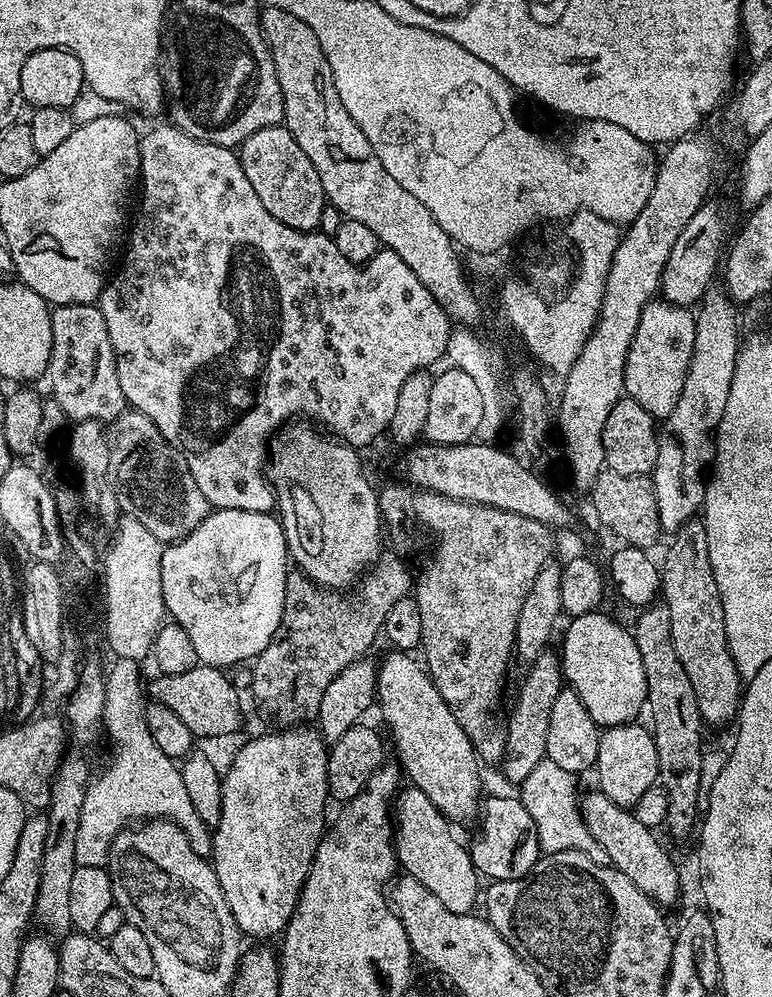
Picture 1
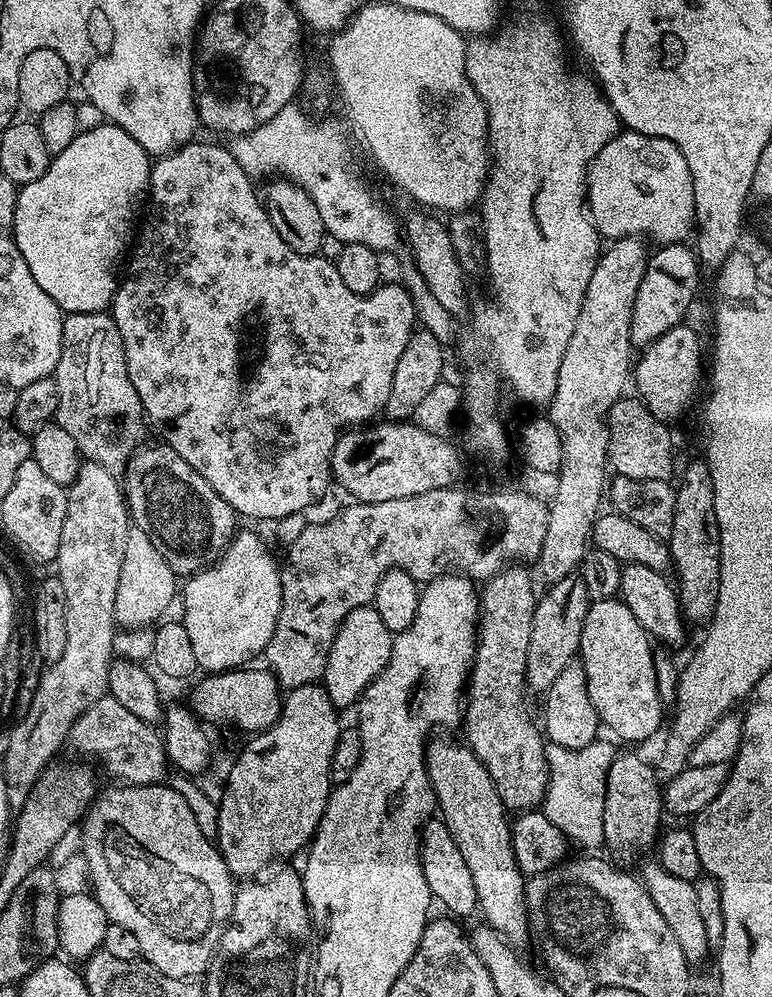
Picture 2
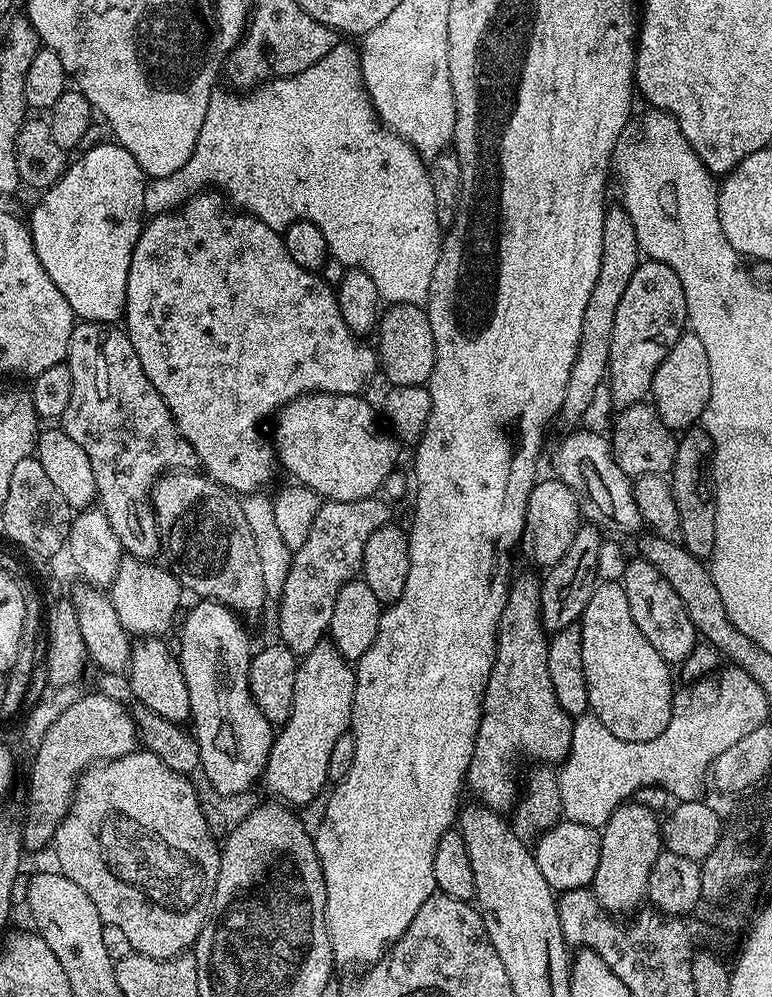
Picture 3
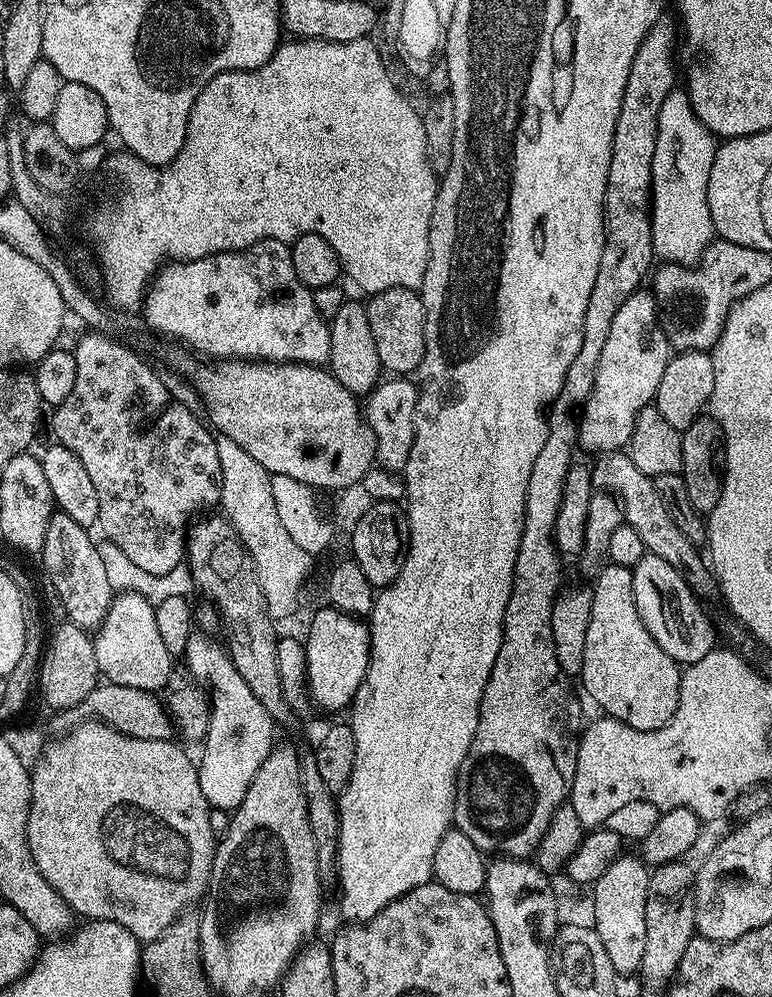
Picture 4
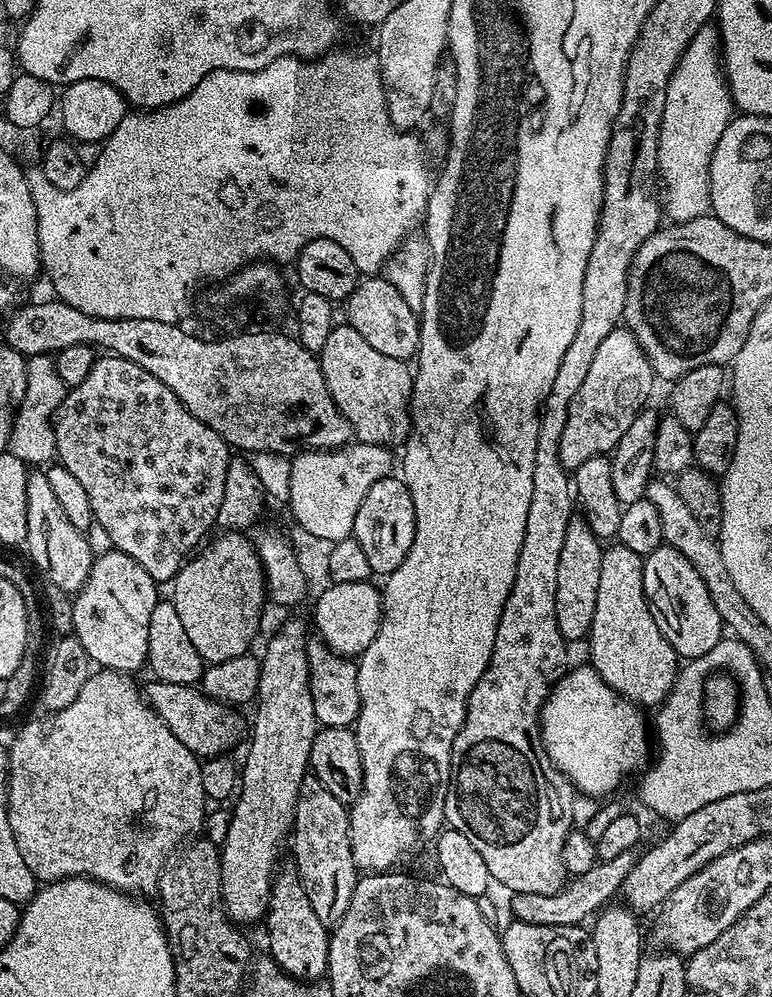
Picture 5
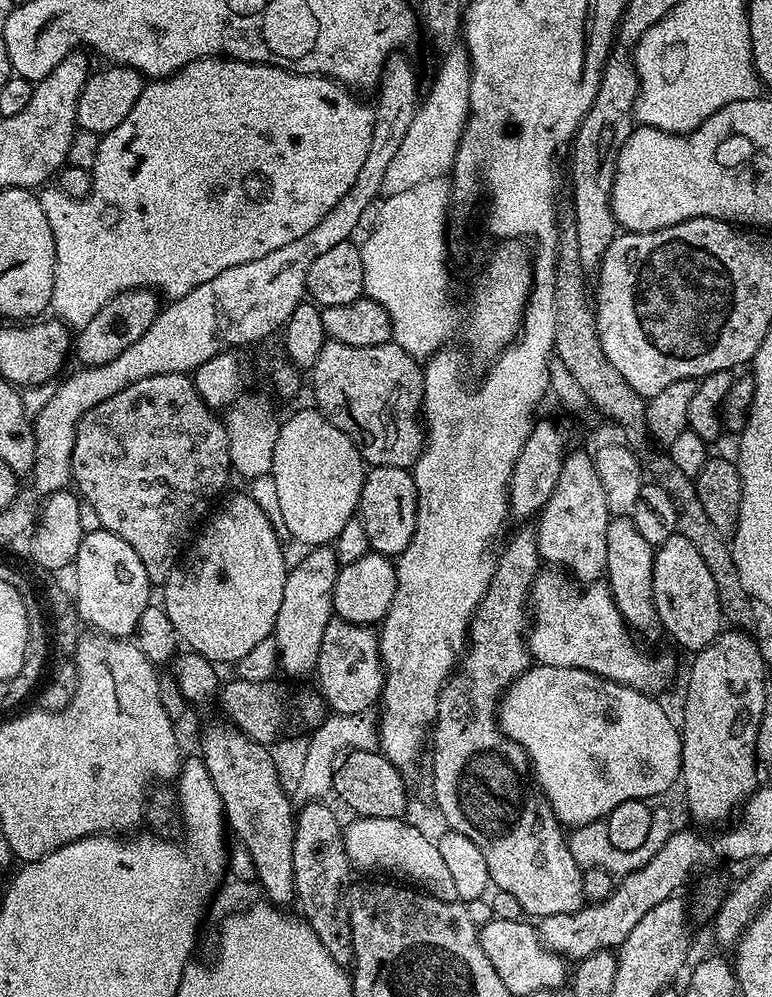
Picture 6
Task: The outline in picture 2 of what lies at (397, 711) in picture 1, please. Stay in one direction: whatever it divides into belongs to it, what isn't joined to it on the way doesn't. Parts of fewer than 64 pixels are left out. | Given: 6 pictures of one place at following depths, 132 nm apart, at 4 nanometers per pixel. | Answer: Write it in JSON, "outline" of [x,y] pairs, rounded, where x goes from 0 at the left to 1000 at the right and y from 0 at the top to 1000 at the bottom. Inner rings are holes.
{"outline":[[[563,740],[553,743],[549,767],[554,773],[554,783],[560,785],[560,794],[565,797],[565,810],[578,832],[583,832],[583,841],[588,841],[593,853],[598,853],[598,861],[604,861],[604,869],[614,880],[614,893],[619,893],[617,906],[620,918],[627,918],[626,926],[639,931],[659,947],[675,949],[674,947],[685,946],[687,943],[683,930],[684,918],[679,909],[681,880],[666,861],[661,818],[650,800],[645,800],[645,792],[640,792],[640,784],[630,768],[624,768],[624,764],[611,755],[610,750],[600,745],[596,746],[589,746],[585,742],[563,742]]]}

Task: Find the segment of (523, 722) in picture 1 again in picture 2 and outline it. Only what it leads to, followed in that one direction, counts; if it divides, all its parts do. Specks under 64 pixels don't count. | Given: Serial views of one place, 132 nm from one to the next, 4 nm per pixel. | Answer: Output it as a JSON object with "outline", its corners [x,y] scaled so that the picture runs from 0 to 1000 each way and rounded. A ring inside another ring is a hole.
{"outline":[[[742,576],[728,580],[723,584],[710,586],[707,592],[710,592],[710,595],[706,598],[703,595],[696,601],[692,620],[687,624],[687,649],[681,652],[681,672],[679,673],[683,689],[688,693],[690,690],[696,696],[703,696],[709,694],[712,688],[718,688],[718,680],[723,680],[723,676],[728,676],[728,672],[733,670],[740,662],[747,661],[751,645],[754,644],[754,628],[759,624],[759,616],[764,605],[762,593],[750,576]]]}

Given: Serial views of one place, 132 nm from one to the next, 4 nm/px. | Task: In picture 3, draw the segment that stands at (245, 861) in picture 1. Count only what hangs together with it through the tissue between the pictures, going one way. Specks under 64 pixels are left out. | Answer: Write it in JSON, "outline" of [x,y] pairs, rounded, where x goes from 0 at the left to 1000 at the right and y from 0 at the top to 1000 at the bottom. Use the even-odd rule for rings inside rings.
{"outline":[[[416,644],[383,668],[376,720],[356,735],[342,769],[339,787],[348,799],[374,808],[399,806],[426,785],[425,769],[433,744],[456,729],[461,676],[457,667],[429,644]]]}

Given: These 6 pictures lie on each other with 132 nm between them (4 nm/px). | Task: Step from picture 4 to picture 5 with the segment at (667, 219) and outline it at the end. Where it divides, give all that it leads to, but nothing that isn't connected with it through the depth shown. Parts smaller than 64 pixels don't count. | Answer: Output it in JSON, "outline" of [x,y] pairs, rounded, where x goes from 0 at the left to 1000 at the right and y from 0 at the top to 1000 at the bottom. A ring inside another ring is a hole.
{"outline":[[[926,27],[907,28],[881,53],[881,61],[860,91],[863,100],[855,118],[855,150],[850,153],[854,180],[860,180],[858,213],[867,222],[898,221],[918,216],[922,200],[917,190],[917,168],[935,130],[951,115],[943,95],[935,60],[930,55]],[[867,217],[867,218],[865,218]]]}

